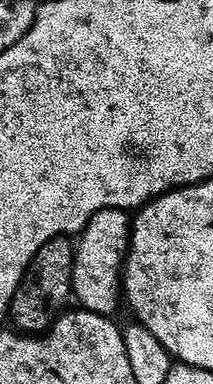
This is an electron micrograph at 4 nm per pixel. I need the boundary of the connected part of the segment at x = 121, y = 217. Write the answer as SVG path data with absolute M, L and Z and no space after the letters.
M105 208L95 212L80 231L71 273L71 291L82 309L109 316L117 302L120 303L122 264L130 242L130 223L128 211Z

